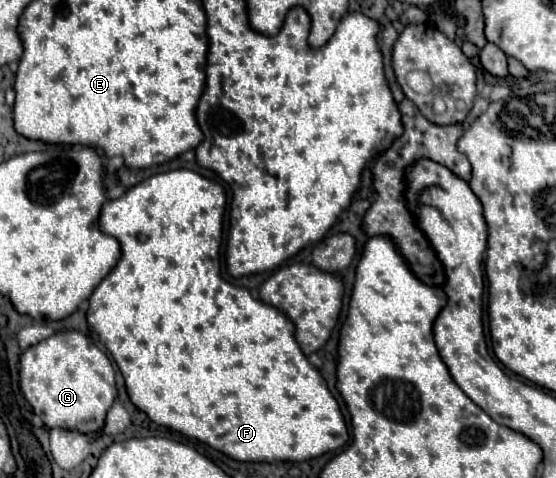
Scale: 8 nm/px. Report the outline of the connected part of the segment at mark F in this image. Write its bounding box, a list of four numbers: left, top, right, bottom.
[87,170,349,462]

